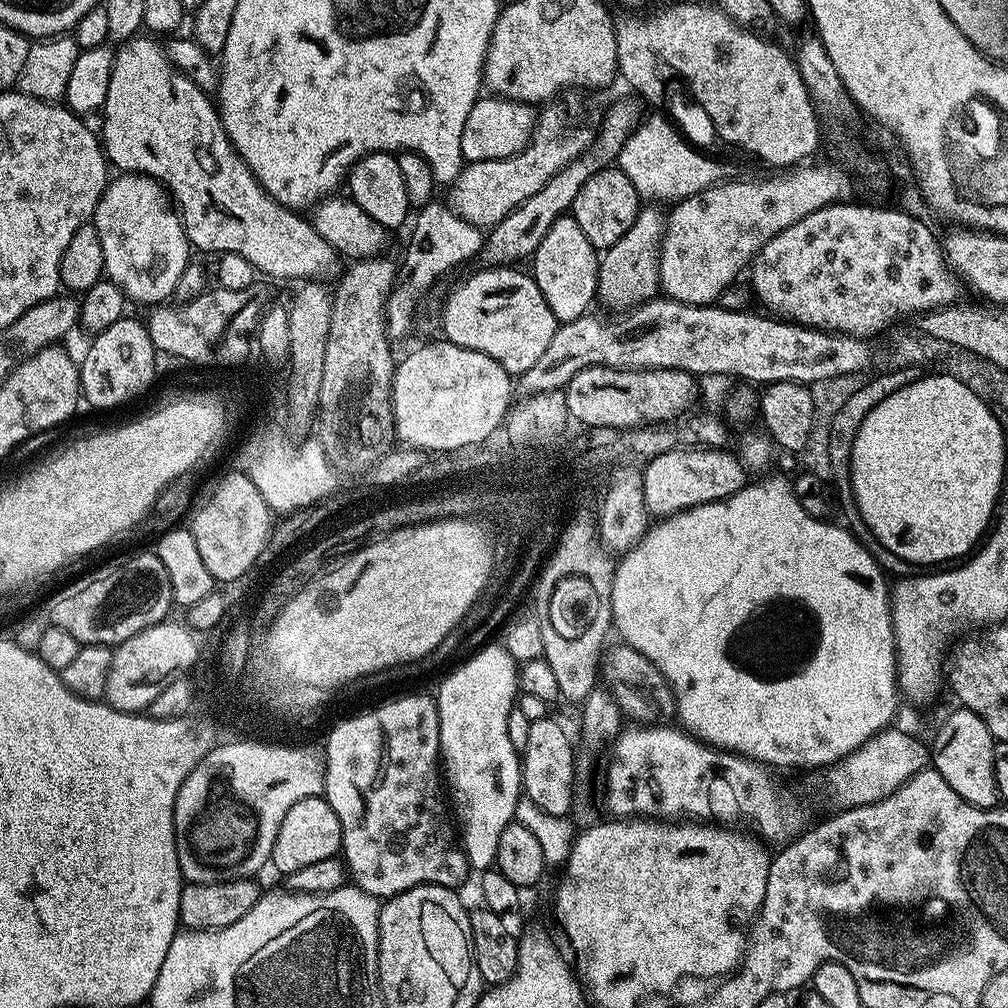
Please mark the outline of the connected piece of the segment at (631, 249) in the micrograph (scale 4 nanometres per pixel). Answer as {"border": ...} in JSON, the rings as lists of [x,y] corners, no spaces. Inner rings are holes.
{"border":[[[641,207],[638,218],[614,246],[603,249],[599,257],[598,282],[596,294],[599,303],[613,308],[616,314],[624,314],[639,308],[647,300],[657,299],[660,287],[660,268],[658,265],[658,241],[663,231],[662,216],[655,212],[655,207]]]}

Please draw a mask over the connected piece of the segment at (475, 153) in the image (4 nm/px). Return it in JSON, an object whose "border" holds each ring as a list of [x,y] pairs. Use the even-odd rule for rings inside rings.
{"border":[[[495,94],[485,95],[477,99],[470,114],[466,114],[466,126],[462,126],[460,139],[461,157],[468,162],[486,162],[517,156],[532,143],[537,121],[538,112],[533,105],[506,100]]]}

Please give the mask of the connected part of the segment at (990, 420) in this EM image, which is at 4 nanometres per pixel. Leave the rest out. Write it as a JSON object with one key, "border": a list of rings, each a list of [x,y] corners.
{"border":[[[928,374],[921,375],[918,380],[910,382],[906,386],[902,386],[901,389],[895,390],[894,393],[890,394],[889,400],[883,400],[878,402],[874,406],[872,411],[872,416],[867,416],[864,420],[863,426],[858,426],[857,438],[857,453],[854,458],[854,467],[851,468],[850,478],[852,479],[852,488],[853,488],[853,498],[856,500],[857,509],[860,511],[860,517],[864,522],[865,529],[872,534],[878,543],[881,543],[882,546],[888,550],[892,550],[894,554],[898,554],[898,557],[904,558],[906,562],[912,564],[913,566],[919,566],[919,564],[932,564],[928,566],[939,566],[942,562],[947,560],[956,562],[961,558],[967,557],[969,553],[973,551],[981,543],[982,537],[989,531],[990,525],[994,520],[994,513],[997,511],[998,503],[996,504],[996,499],[1000,496],[1000,487],[1004,484],[1004,428],[1000,425],[1000,420],[995,416],[994,413],[988,409],[990,406],[989,401],[984,397],[980,396],[975,392],[974,389],[971,389],[970,386],[963,383],[959,375],[955,376],[926,376]]]}

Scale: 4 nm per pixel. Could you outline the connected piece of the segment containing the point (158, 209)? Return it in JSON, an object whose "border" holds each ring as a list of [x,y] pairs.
{"border":[[[121,173],[117,177],[109,181],[92,219],[102,244],[105,275],[123,290],[129,301],[156,306],[175,293],[178,280],[190,262],[192,248],[179,211],[161,182],[143,173]]]}

